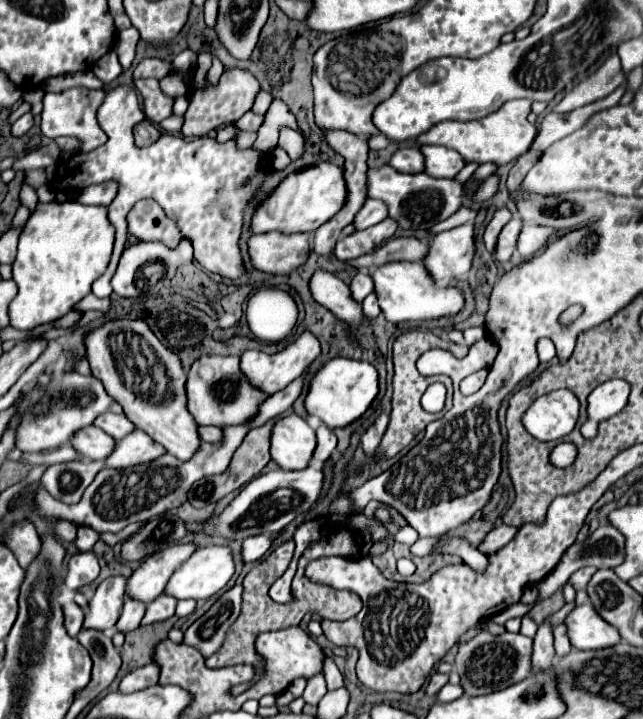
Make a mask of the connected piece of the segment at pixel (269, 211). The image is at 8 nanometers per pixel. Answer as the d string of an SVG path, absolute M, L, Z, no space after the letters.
M332 163L312 165L308 169L290 173L280 181L280 185L254 209L250 231L252 233L312 233L332 215L340 211L346 201L346 183L342 169Z

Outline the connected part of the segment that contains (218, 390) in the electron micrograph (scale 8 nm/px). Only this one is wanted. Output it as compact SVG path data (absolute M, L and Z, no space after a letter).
M200 357L192 363L186 377L186 393L188 393L188 411L192 413L198 425L238 425L252 419L258 413L260 403L268 397L266 393L254 389L250 381L238 367L238 357Z

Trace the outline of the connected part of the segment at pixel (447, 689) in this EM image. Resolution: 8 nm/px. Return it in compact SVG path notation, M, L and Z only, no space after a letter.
M446 683L446 685L436 693L436 699L442 701L442 703L448 703L448 701L454 701L454 699L458 699L458 697L462 697L462 695L464 695L464 691L462 691L460 685L450 685L450 683Z

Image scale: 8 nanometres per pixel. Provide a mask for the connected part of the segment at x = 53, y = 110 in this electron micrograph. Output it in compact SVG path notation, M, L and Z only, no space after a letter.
M74 87L74 89L66 89L62 93L46 93L44 95L44 111L42 111L42 133L44 137L56 139L62 135L70 135L82 141L82 147L78 149L82 151L92 151L96 147L100 147L102 143L106 143L106 133L100 129L98 121L96 121L96 111L104 101L104 91L92 91L92 89L84 89L84 87Z

